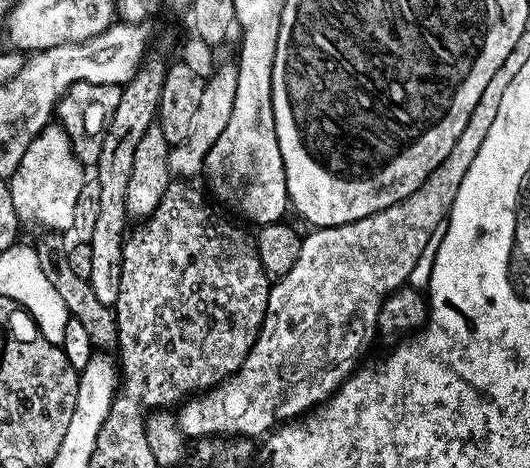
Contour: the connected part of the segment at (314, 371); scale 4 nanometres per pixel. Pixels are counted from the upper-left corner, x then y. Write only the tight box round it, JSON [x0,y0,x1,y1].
[178,83,503,437]

